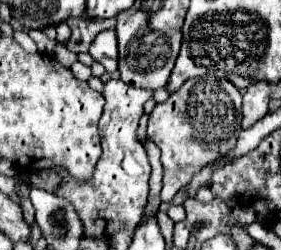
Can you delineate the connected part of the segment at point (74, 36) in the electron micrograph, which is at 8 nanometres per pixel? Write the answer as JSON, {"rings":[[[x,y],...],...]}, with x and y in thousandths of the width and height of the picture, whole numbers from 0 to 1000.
{"rings":[[[246,72],[238,80],[246,112],[253,112],[253,152],[224,172],[231,192],[246,192],[253,208],[310,208],[331,152],[374,120],[374,112],[409,112],[409,72],[381,72],[381,80],[352,80],[352,72]]]}

